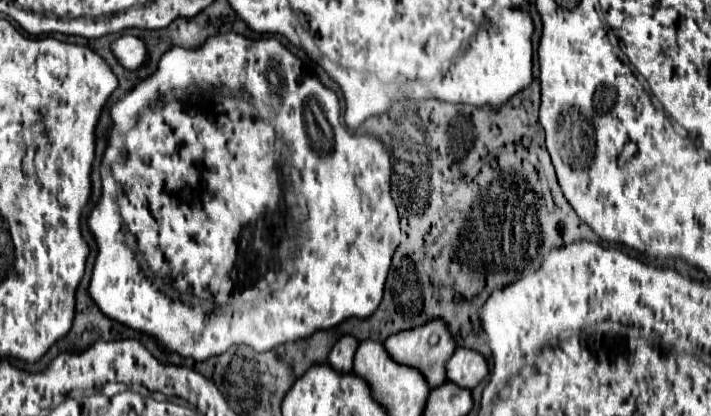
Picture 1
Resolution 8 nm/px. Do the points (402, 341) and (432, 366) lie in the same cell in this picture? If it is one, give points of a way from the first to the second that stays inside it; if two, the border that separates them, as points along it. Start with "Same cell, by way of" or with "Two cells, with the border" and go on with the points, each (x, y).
Same cell, by way of (419, 351)

